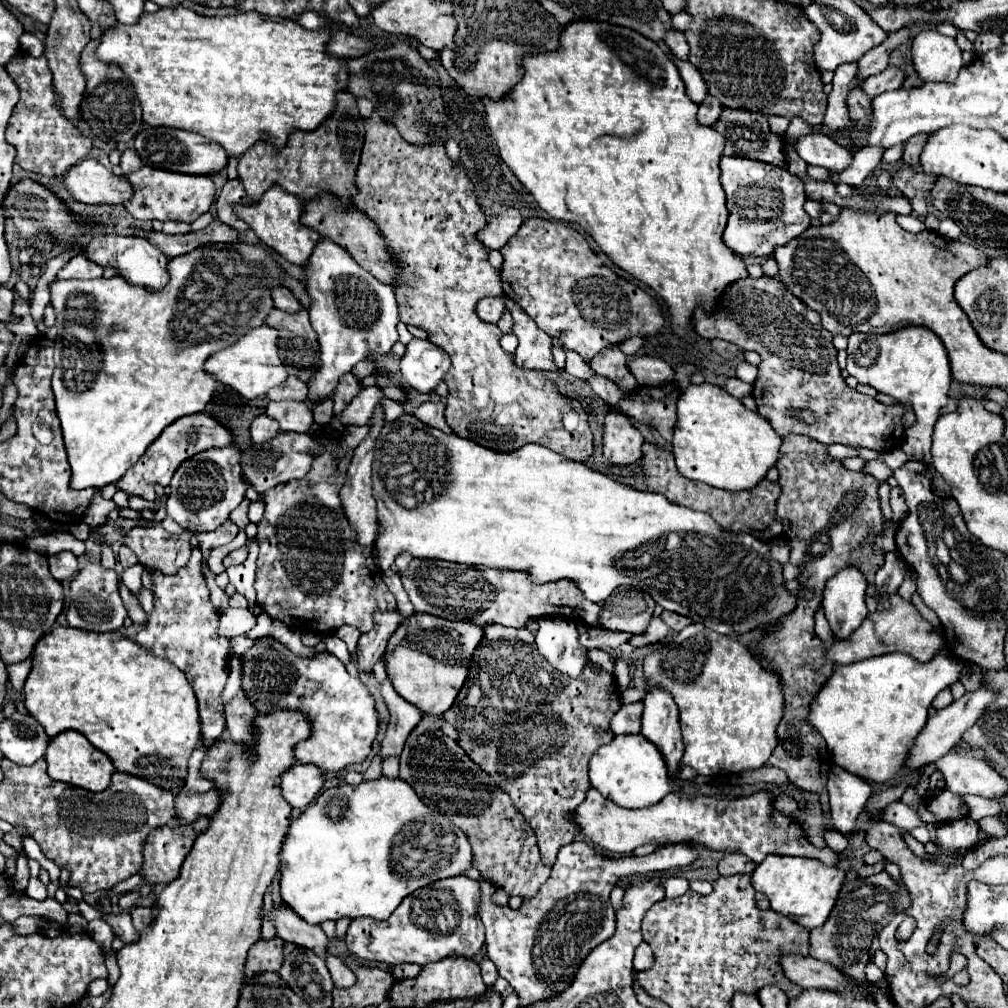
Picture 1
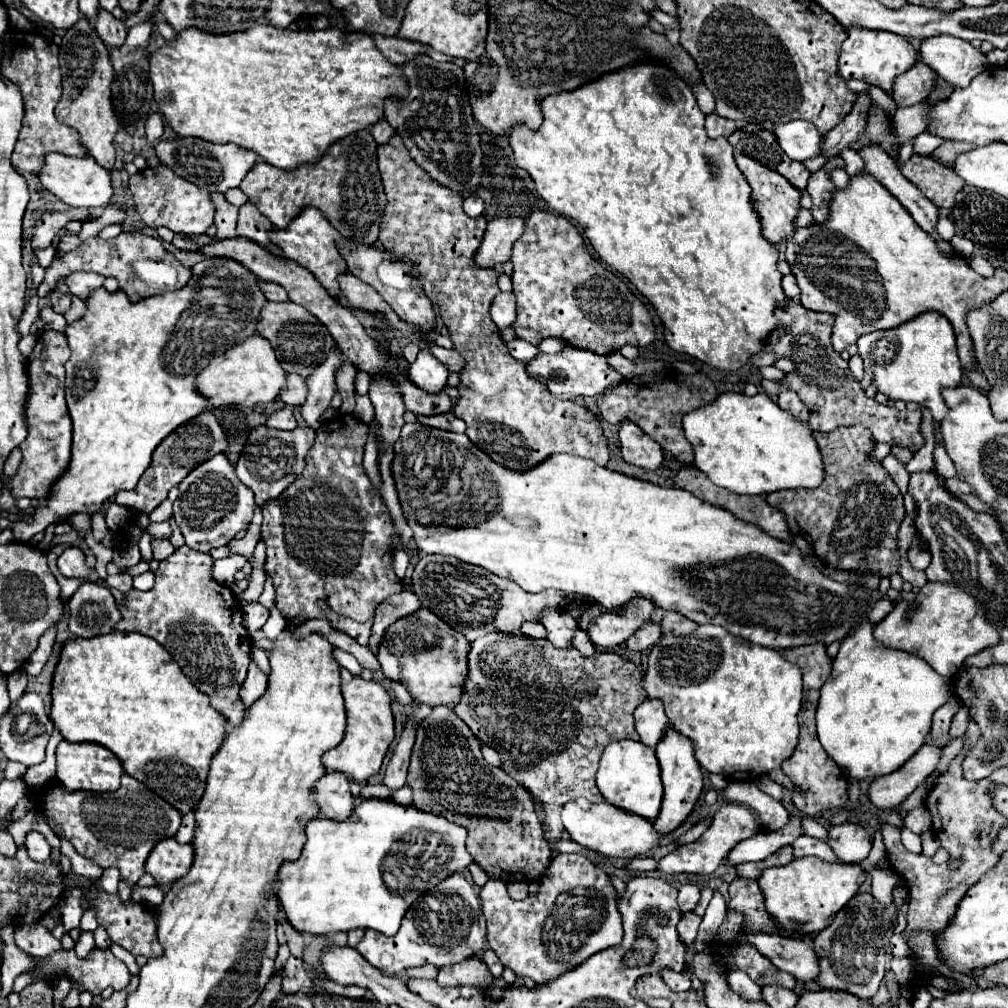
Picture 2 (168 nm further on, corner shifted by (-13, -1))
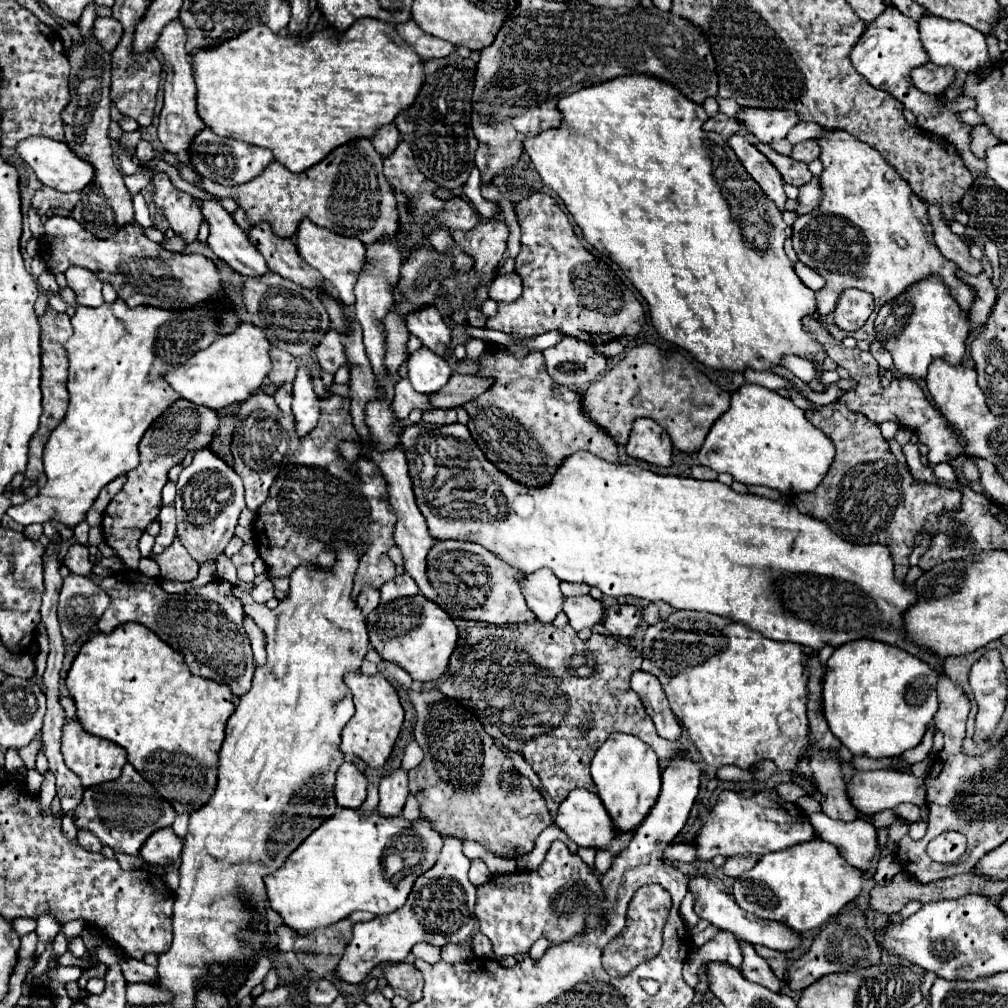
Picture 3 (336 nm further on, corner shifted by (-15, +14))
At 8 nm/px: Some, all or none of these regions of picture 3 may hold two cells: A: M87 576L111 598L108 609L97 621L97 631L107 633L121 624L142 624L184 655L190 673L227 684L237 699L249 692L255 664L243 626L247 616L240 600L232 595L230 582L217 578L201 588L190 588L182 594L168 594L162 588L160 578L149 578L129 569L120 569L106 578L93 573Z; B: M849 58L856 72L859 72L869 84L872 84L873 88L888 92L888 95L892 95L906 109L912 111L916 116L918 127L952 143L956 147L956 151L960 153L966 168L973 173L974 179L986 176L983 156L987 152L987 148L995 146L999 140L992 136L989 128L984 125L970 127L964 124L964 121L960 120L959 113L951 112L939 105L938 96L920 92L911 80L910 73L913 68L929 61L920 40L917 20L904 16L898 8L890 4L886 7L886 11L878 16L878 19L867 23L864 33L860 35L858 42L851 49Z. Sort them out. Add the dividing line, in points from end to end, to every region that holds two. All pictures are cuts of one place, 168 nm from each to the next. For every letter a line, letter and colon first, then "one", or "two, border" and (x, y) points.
A: one
B: two, border (971, 127), (968, 148), (982, 159)

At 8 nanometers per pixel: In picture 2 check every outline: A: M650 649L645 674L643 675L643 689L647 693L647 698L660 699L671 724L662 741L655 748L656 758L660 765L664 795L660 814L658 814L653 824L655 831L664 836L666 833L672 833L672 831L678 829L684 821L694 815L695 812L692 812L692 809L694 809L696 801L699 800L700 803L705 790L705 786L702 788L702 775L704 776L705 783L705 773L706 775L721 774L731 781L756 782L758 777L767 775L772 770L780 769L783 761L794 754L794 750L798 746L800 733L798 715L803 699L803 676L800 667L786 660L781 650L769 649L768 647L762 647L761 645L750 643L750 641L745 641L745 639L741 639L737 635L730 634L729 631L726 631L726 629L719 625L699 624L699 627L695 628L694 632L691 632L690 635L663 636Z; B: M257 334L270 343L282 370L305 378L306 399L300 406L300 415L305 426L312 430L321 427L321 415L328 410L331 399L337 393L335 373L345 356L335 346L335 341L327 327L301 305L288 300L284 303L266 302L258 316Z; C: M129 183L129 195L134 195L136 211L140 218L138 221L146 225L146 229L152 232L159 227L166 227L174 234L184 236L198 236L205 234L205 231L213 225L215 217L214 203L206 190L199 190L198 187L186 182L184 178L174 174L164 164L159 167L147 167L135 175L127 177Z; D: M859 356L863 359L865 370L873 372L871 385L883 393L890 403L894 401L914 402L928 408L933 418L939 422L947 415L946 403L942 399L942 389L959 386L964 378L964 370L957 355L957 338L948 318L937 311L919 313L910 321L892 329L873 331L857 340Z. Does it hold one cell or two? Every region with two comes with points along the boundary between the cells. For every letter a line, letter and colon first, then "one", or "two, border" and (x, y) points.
A: two, border (672, 725), (678, 733), (689, 739), (693, 757), (704, 773)
B: two, border (334, 345), (327, 354), (327, 357), (305, 378)
C: one
D: one

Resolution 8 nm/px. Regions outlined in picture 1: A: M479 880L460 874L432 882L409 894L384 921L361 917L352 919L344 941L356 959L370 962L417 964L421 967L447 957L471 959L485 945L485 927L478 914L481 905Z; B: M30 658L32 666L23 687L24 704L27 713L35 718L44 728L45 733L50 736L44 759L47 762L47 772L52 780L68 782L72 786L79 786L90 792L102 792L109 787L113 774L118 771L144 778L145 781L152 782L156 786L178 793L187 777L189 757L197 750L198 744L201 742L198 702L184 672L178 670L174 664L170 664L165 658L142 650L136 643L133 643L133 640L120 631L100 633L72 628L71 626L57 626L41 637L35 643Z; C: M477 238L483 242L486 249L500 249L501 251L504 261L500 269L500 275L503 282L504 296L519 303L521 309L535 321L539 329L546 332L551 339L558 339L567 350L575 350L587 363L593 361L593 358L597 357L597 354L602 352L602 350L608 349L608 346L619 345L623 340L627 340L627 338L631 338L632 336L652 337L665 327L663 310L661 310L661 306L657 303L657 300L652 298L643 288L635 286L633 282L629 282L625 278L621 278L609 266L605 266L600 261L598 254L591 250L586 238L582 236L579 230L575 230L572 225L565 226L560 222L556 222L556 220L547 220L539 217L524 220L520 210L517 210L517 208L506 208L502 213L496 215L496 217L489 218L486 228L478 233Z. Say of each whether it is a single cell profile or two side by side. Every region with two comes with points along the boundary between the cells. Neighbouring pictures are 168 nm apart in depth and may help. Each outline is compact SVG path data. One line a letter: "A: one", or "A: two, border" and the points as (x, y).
A: one
B: two, border (50, 738), (65, 729), (74, 729), (82, 733), (100, 749), (110, 759), (116, 770)
C: two, border (525, 220), (513, 235), (500, 249)

